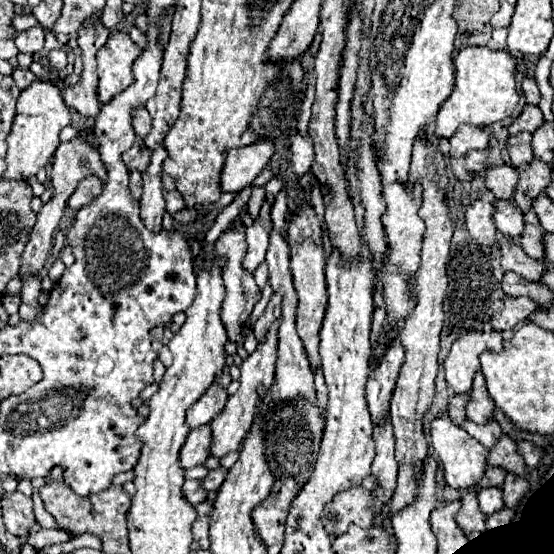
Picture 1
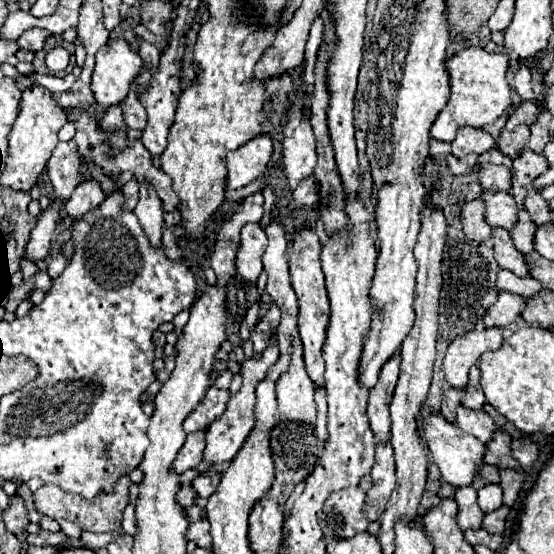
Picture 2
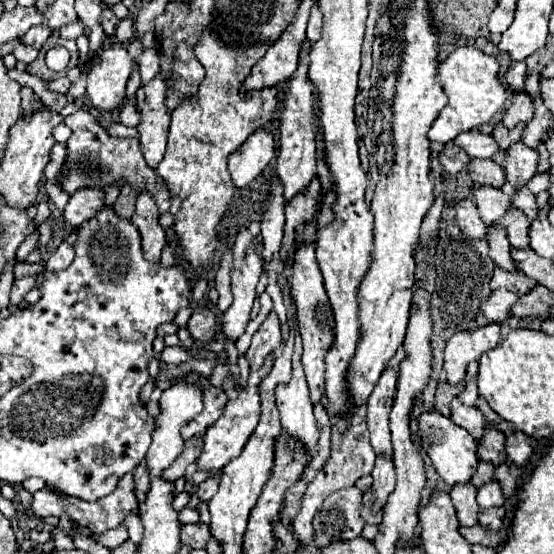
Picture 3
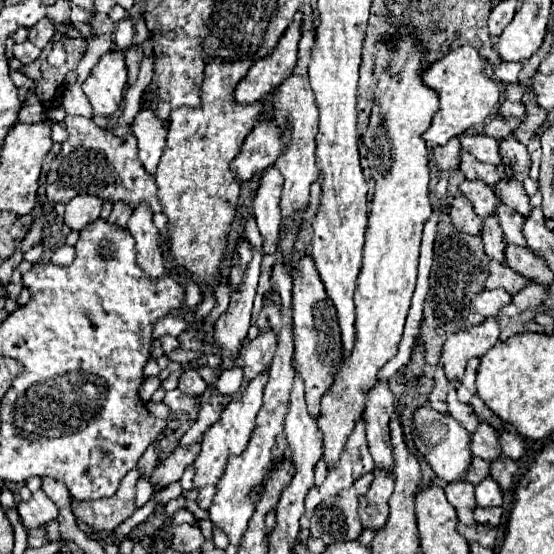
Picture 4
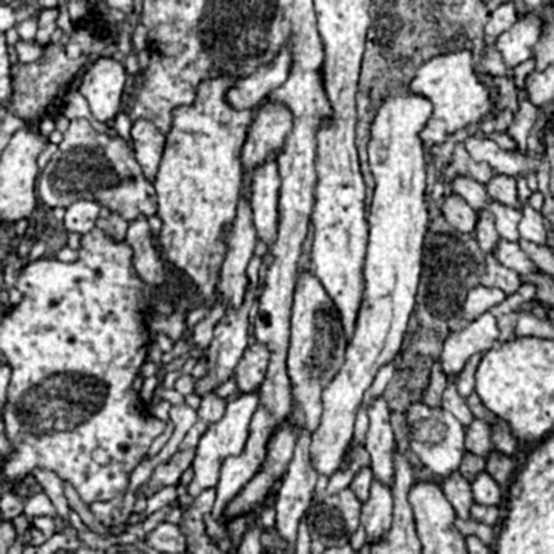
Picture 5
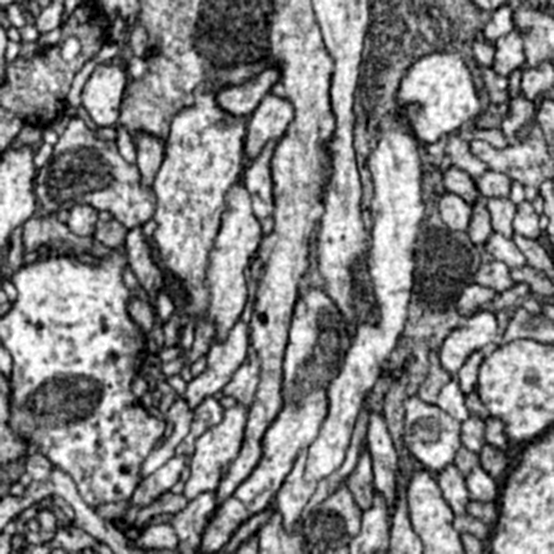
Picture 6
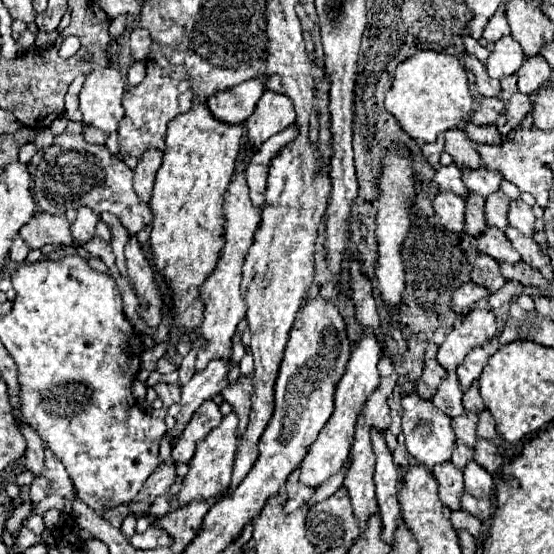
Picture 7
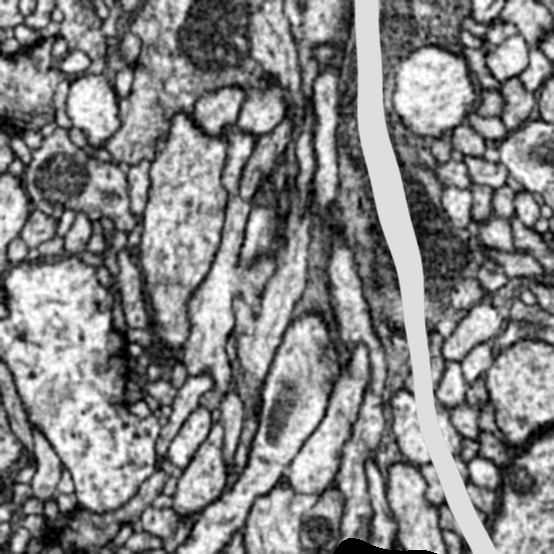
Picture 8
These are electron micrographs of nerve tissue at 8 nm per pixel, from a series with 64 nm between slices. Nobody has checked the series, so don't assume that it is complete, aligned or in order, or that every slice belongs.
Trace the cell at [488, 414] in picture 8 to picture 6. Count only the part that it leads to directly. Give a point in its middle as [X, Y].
[494, 429]

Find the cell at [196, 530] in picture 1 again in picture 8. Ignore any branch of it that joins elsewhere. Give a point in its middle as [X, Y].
[140, 543]

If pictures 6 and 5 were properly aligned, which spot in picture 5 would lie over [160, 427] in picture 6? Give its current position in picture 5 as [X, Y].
[160, 427]

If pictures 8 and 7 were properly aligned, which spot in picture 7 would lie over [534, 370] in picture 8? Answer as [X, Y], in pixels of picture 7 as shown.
[529, 371]

